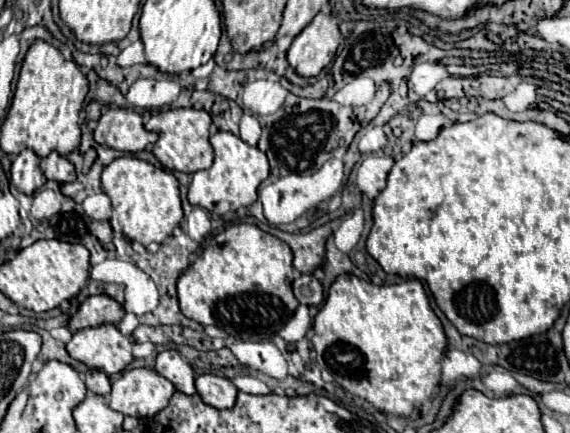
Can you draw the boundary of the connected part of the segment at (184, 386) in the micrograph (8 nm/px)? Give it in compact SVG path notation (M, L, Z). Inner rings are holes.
M175 349L161 351L157 355L155 369L163 377L167 377L179 393L183 393L183 395L195 395L197 393L197 389L195 389L195 371Z

